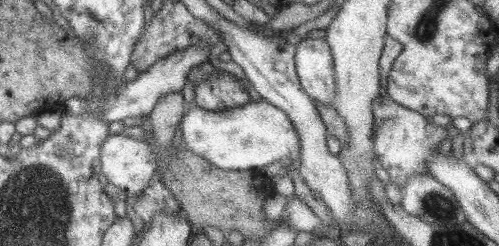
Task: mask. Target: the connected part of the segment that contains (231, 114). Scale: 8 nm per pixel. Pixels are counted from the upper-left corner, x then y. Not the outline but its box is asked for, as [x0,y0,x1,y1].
[179,98,299,171]

